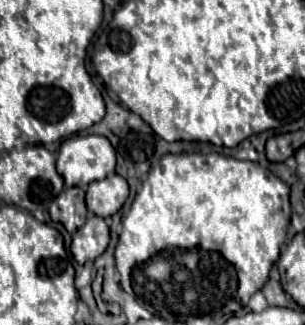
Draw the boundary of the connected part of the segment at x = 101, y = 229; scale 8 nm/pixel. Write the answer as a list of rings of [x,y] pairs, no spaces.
[[[90,215],[88,221],[74,233],[70,251],[74,259],[84,265],[86,261],[96,261],[110,243],[110,229],[102,217]]]

